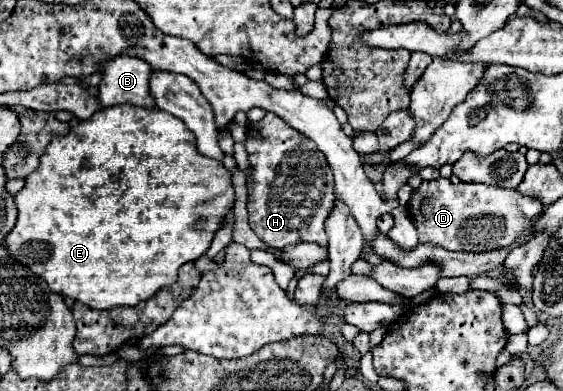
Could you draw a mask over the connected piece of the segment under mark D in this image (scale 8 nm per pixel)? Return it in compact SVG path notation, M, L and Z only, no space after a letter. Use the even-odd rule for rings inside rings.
M440 177L436 181L422 181L422 185L412 191L412 197L408 201L408 211L418 229L420 243L434 243L448 251L484 253L484 251L496 251L496 249L504 249L504 247L518 243L524 233L532 231L538 217L544 213L544 205L538 199L520 195L520 191L516 191L516 189L478 185L478 183L454 185L448 179Z

